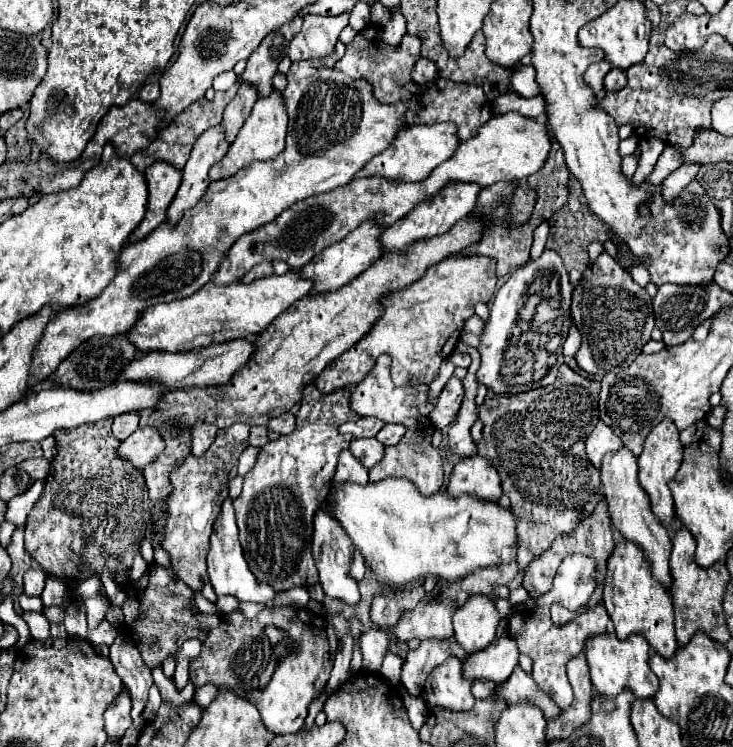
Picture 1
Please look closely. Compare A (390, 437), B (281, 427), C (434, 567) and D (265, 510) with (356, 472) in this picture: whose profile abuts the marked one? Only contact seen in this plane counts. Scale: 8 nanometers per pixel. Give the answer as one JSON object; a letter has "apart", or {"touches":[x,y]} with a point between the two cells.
{"A":"apart","B":"apart","C":{"touches":[351,482]},"D":{"touches":[337,463]}}

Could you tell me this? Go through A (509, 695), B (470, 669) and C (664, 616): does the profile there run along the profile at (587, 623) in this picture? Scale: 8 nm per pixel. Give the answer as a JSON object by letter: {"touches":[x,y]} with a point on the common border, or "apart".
{"A":{"touches":[544,692]},"B":{"touches":[516,643]},"C":{"touches":[605,610]}}

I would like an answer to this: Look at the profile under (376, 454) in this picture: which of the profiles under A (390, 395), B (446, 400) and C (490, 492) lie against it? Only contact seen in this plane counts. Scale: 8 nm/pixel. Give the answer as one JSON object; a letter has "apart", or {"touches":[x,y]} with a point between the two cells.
{"A":{"touches":[380,460]},"B":"apart","C":"apart"}

